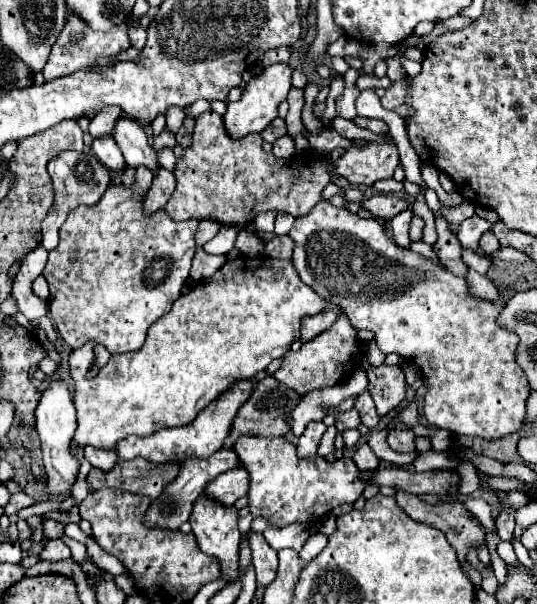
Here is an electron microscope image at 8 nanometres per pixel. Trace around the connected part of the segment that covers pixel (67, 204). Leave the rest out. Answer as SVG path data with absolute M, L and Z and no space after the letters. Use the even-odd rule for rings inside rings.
M74 151L60 153L56 159L52 159L48 163L48 173L54 187L54 205L48 217L42 221L42 245L48 251L52 251L58 245L58 239L56 239L58 229L68 217L68 213L78 205L96 205L100 197L104 195L104 191L108 189L110 173L108 169L104 169L104 165L100 165L100 161L92 153L74 153Z

